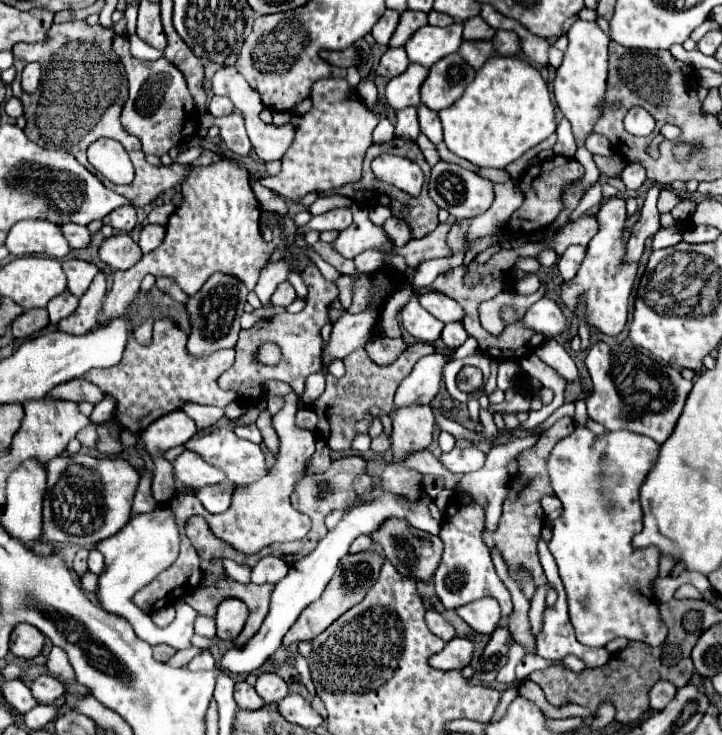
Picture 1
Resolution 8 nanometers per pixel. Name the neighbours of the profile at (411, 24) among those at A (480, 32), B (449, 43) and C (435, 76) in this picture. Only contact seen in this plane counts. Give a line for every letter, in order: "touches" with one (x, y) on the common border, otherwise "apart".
A: apart
B: touches (414, 33)
C: apart

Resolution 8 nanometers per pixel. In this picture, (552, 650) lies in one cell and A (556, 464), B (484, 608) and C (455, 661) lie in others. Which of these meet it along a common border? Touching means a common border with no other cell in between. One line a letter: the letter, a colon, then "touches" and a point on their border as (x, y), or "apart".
A: touches (567, 603)
B: apart
C: apart

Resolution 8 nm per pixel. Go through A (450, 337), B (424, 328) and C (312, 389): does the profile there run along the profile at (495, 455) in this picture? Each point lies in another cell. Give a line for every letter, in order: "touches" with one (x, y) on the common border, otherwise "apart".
A: apart
B: apart
C: apart

